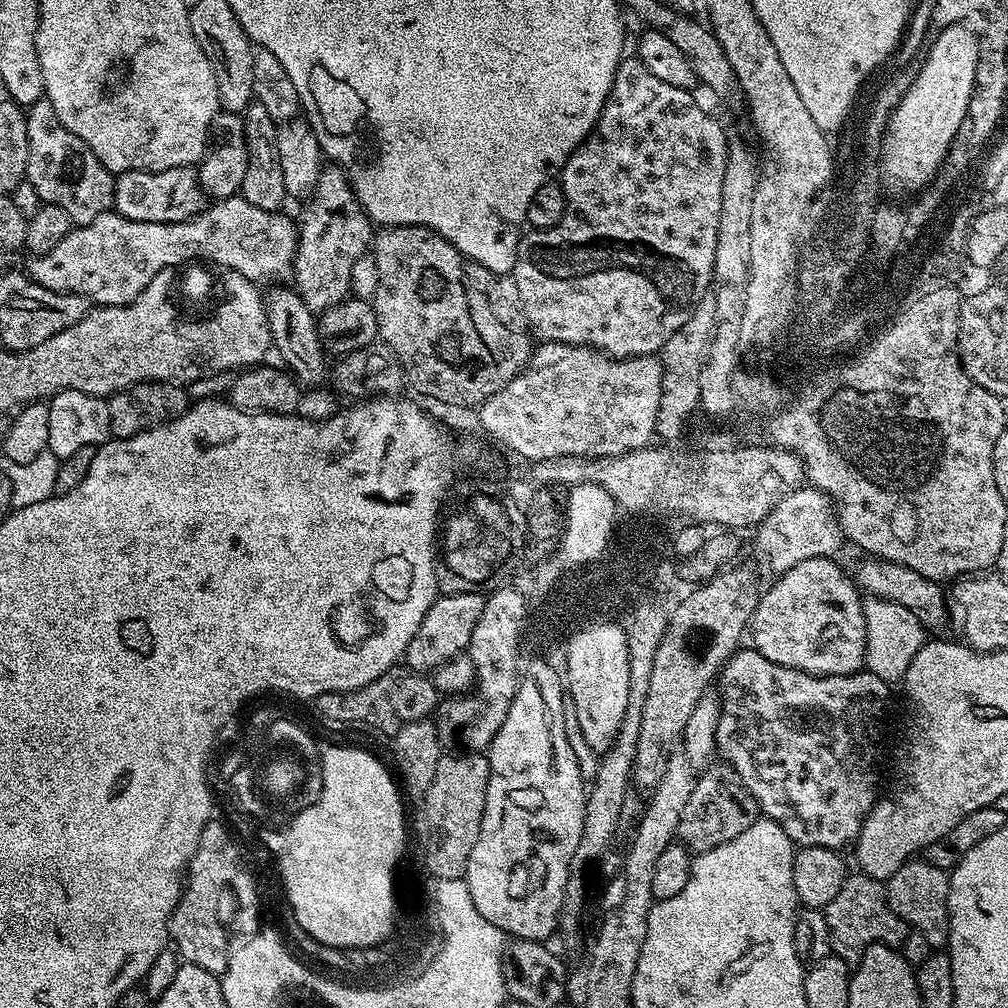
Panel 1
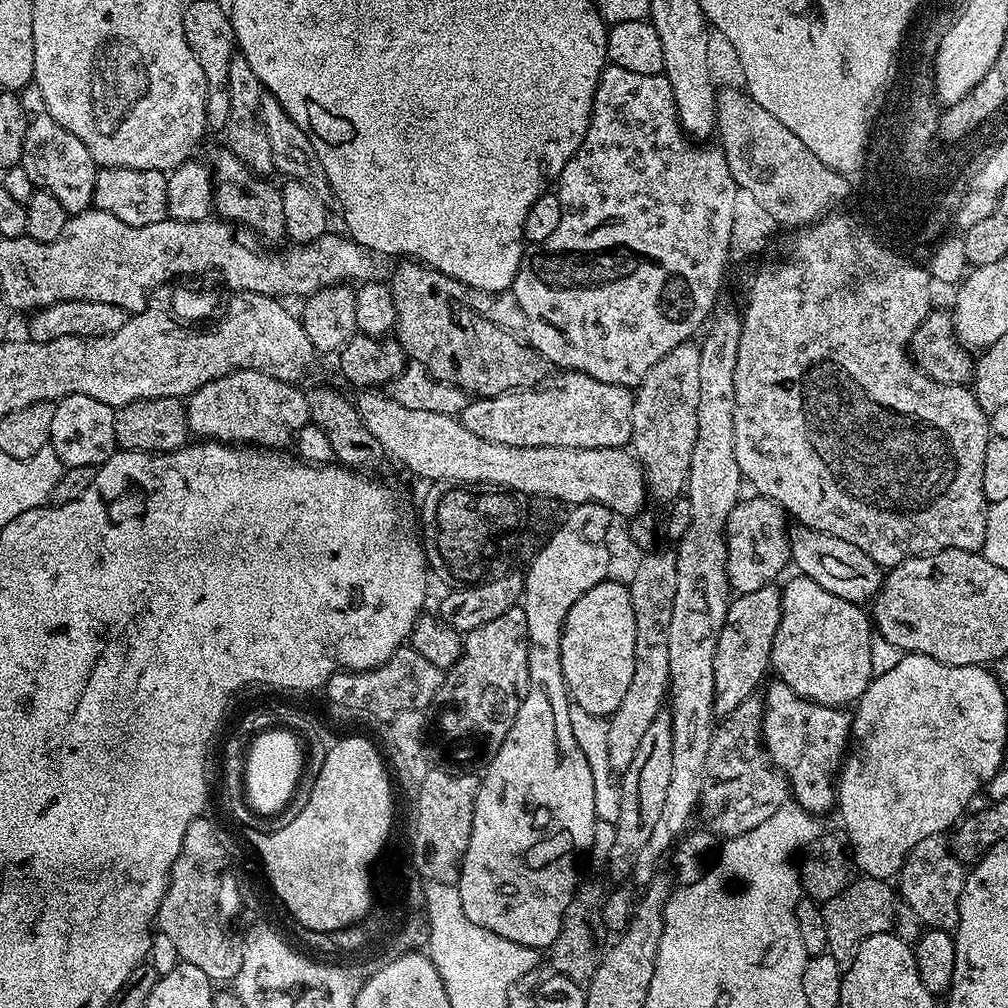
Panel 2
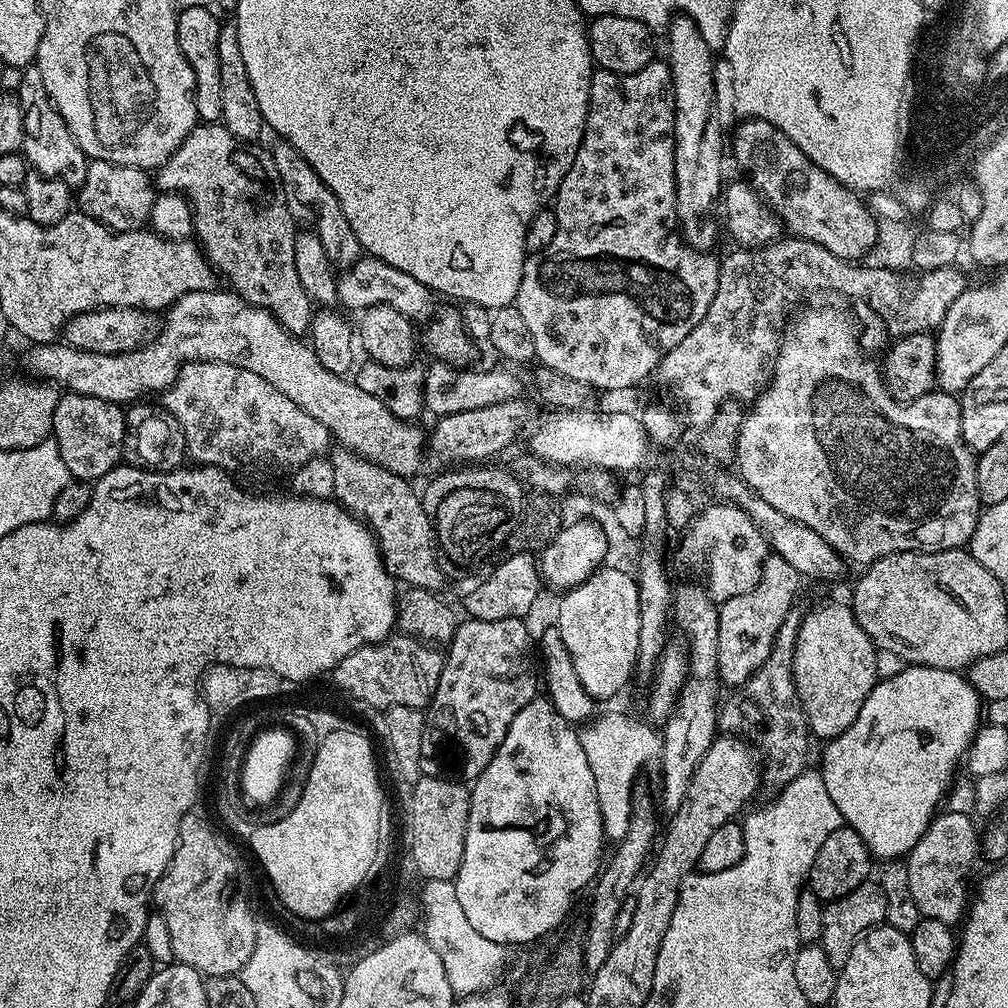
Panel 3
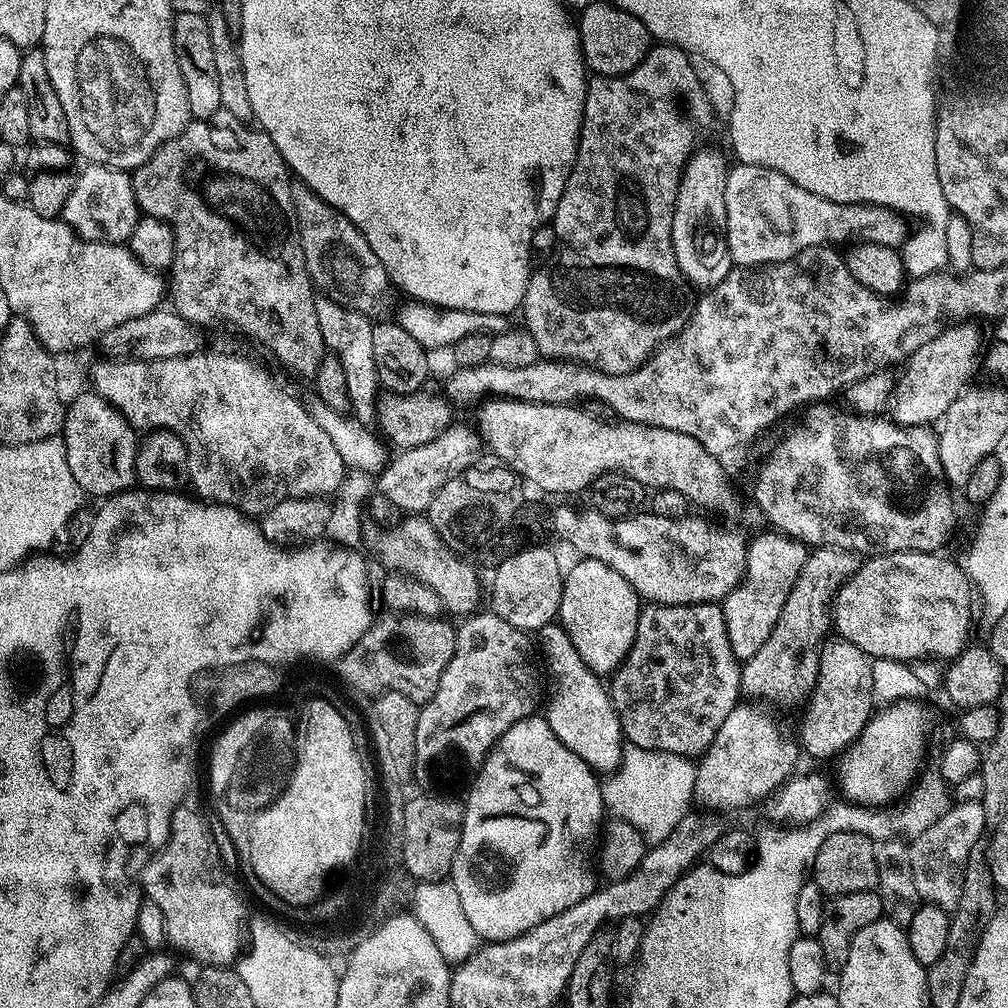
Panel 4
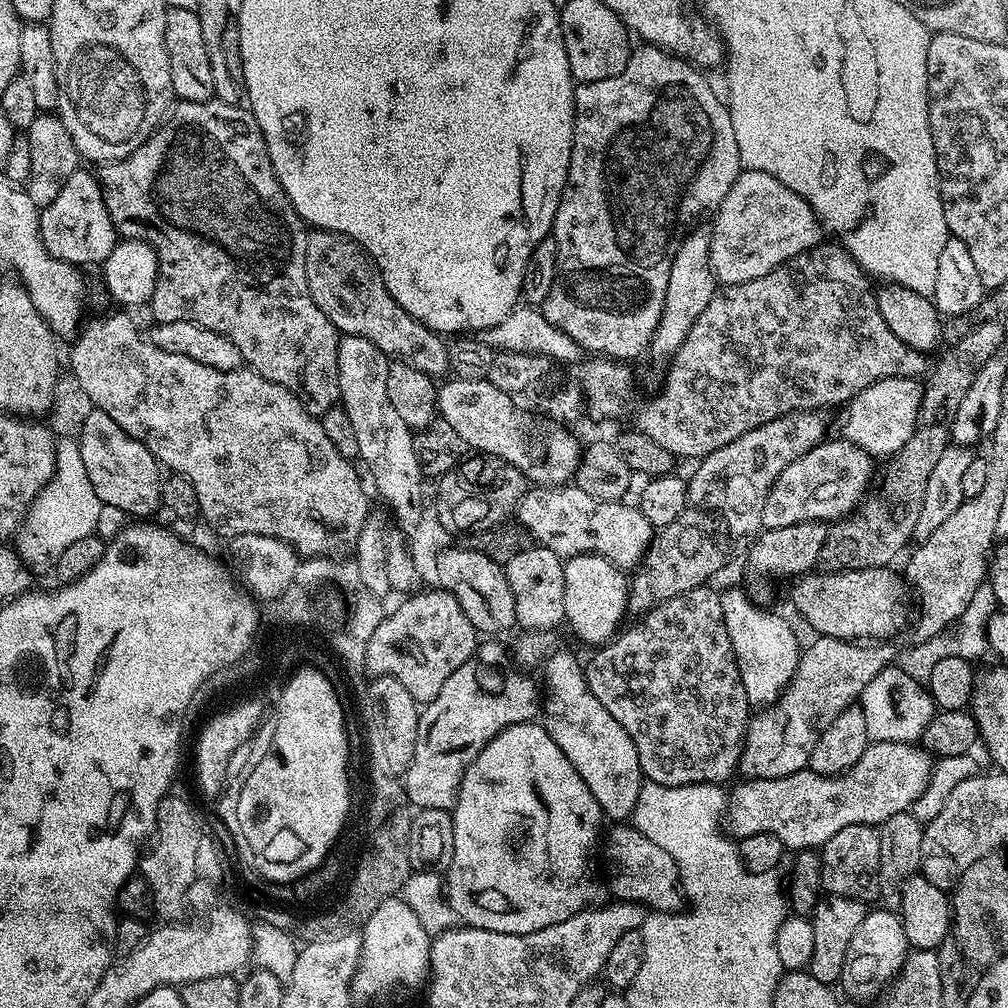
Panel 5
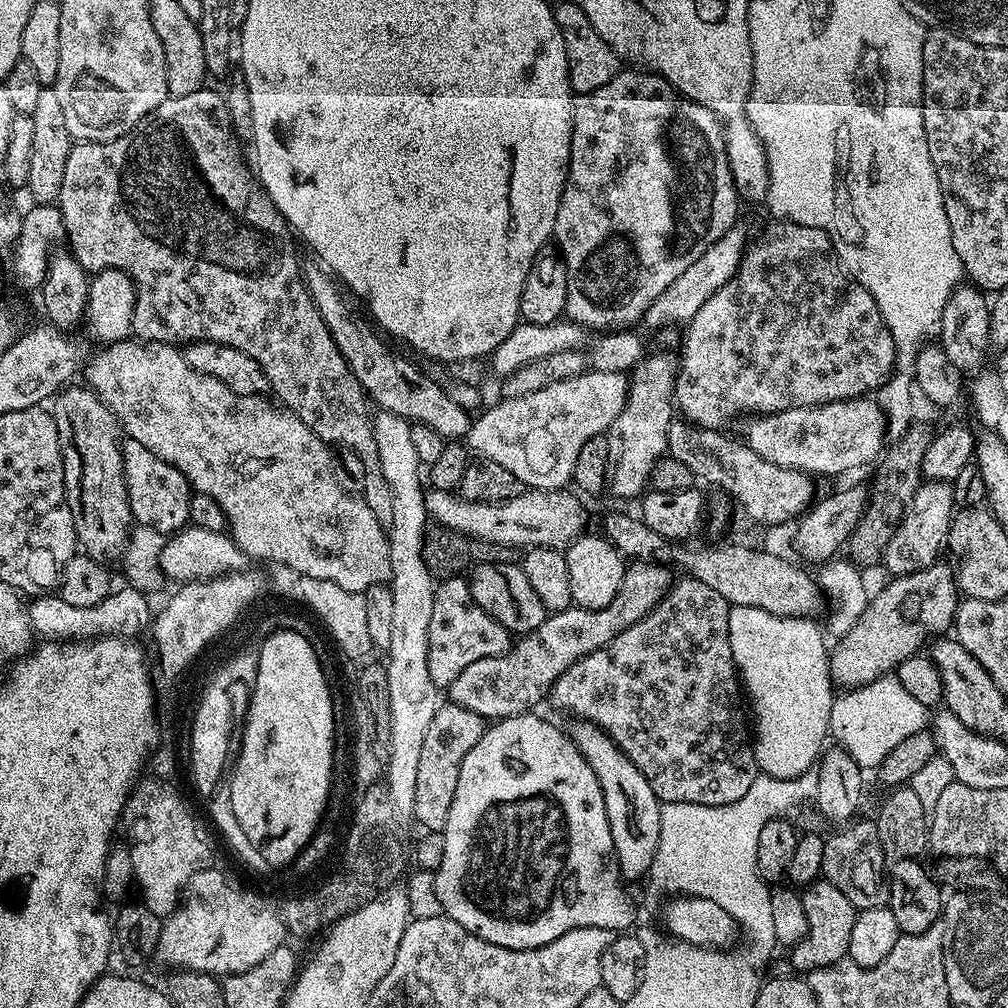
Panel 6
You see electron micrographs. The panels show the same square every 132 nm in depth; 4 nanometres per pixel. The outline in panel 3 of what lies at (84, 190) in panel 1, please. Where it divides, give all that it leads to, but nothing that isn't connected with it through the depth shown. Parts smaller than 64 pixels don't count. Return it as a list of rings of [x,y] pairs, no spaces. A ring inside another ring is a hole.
[[[35,66],[23,69],[18,87],[20,104],[24,108],[24,146],[22,155],[28,162],[31,171],[58,178],[66,182],[66,186],[73,190],[79,190],[82,182],[86,182],[86,170],[89,159],[78,146],[74,134],[66,126],[62,114],[52,107],[52,100],[46,94],[46,86],[42,86],[42,74]]]

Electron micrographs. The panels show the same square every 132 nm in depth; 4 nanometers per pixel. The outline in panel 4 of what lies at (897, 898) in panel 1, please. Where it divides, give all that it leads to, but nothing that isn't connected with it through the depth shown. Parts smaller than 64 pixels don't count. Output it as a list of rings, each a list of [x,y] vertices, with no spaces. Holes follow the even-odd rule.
[[[975,800],[953,803],[946,814],[930,830],[922,830],[910,844],[910,870],[914,870],[914,886],[918,886],[921,901],[937,904],[940,908],[954,909],[962,894],[964,867],[968,864],[970,850],[986,832],[986,814]]]

